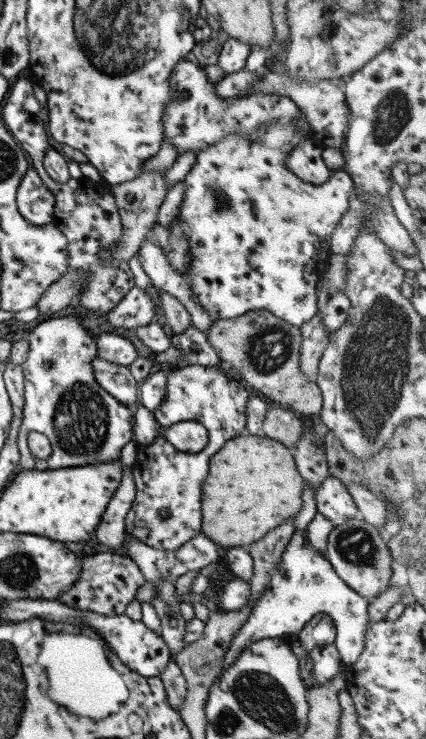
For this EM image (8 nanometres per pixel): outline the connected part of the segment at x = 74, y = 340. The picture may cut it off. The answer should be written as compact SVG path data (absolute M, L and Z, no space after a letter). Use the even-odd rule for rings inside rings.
M69 314L55 318L40 318L27 334L27 358L21 365L24 380L24 397L22 404L22 421L16 444L20 454L18 464L22 469L57 470L75 466L91 465L95 462L111 462L119 457L122 446L132 440L132 407L117 402L107 391L103 390L93 374L91 359L97 356L95 346L96 333L89 332L83 321ZM27 432L39 432L49 440L51 453L41 459L35 457L27 446Z

